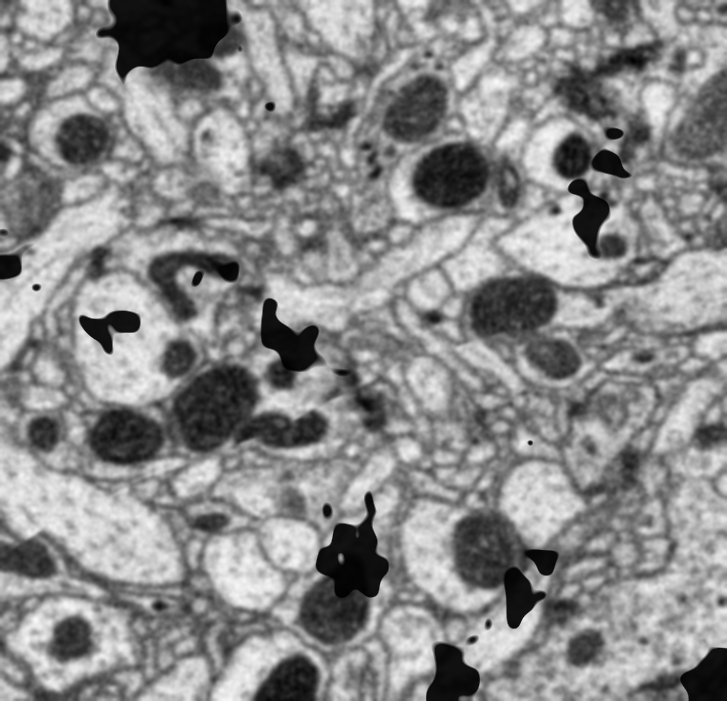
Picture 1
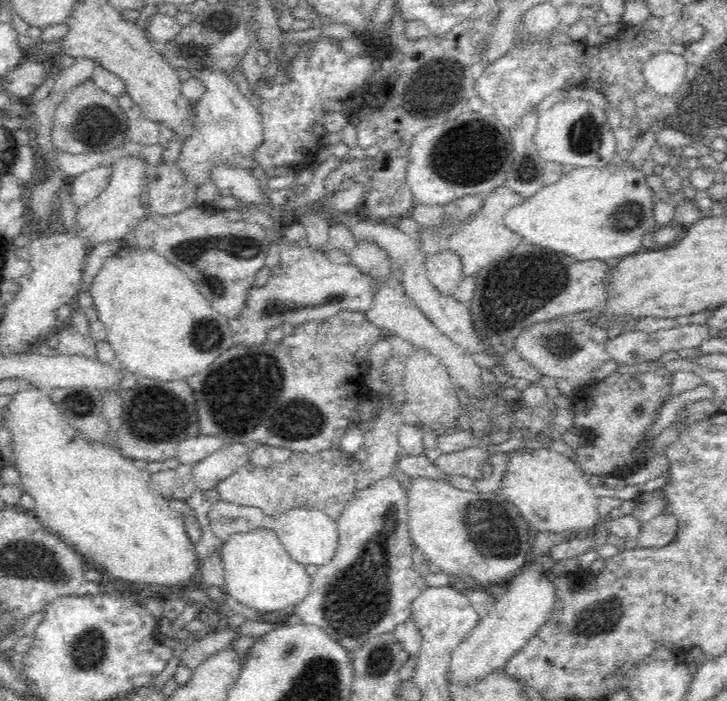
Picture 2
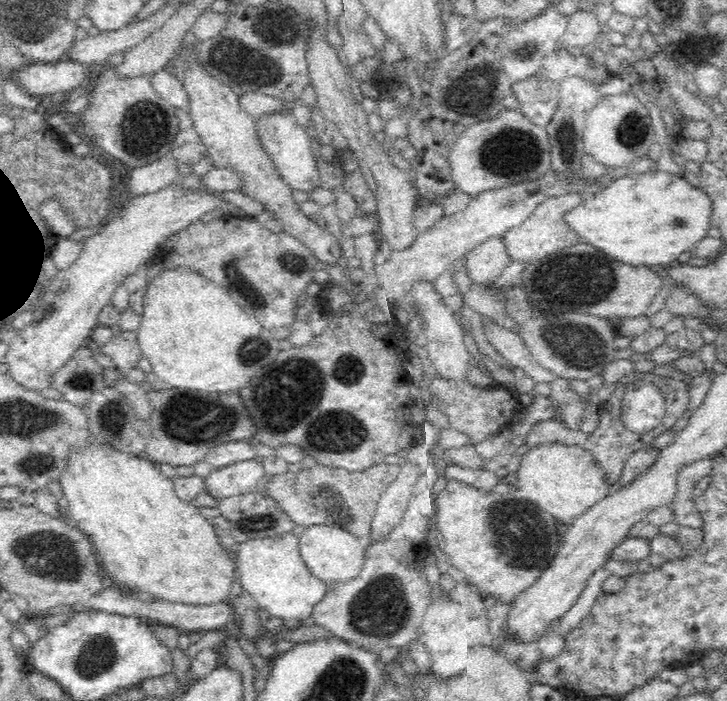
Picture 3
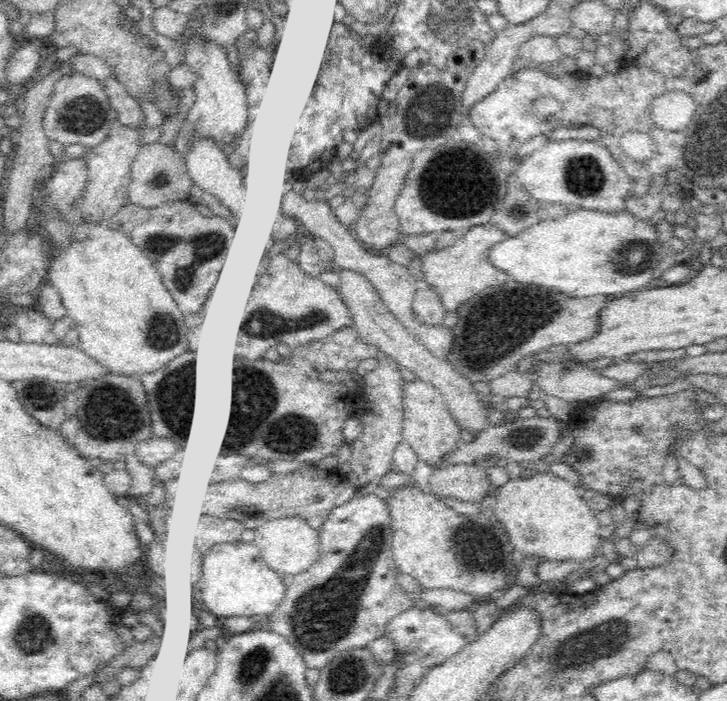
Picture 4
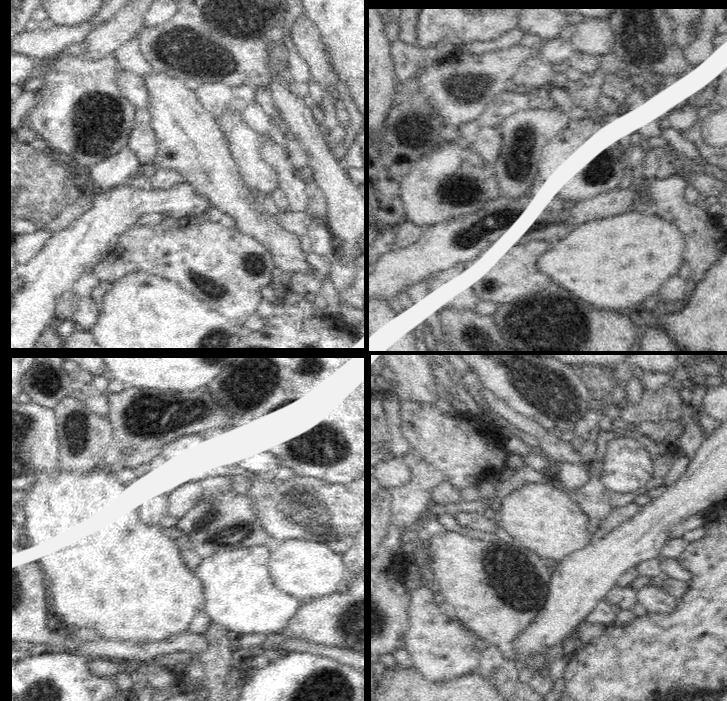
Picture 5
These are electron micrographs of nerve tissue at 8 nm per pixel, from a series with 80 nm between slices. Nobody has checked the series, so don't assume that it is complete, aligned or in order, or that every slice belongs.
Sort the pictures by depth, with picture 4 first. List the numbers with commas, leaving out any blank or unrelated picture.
4, 2, 1, 3, 5

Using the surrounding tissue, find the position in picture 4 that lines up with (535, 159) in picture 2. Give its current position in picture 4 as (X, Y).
(531, 198)

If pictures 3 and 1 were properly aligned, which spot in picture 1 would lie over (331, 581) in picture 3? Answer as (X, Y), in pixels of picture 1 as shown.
(289, 577)

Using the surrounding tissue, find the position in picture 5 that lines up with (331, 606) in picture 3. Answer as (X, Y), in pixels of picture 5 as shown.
(307, 617)

